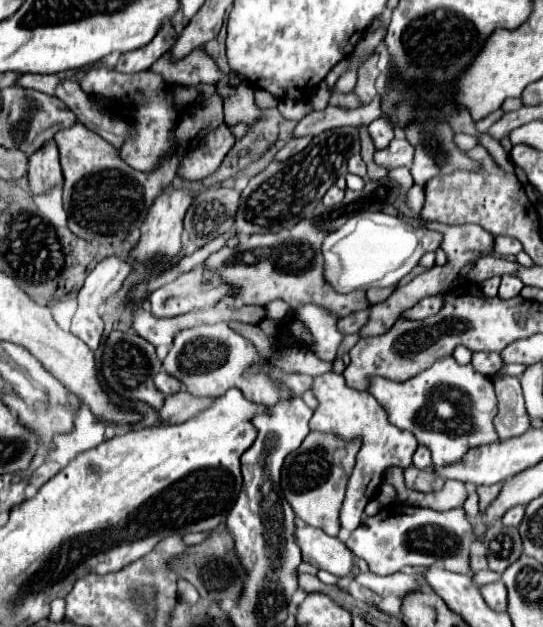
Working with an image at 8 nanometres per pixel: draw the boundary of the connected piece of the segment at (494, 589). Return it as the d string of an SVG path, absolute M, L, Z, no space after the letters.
M502 581L484 585L482 589L484 601L494 609L494 611L506 611L506 585Z

